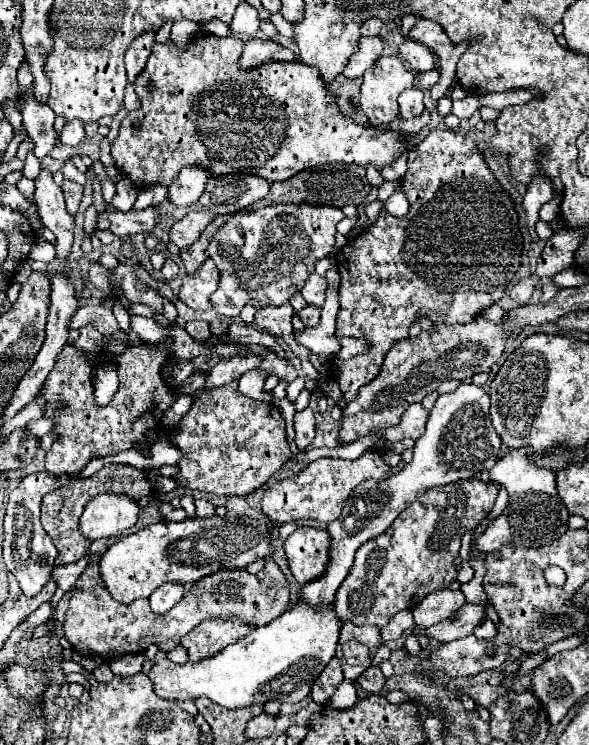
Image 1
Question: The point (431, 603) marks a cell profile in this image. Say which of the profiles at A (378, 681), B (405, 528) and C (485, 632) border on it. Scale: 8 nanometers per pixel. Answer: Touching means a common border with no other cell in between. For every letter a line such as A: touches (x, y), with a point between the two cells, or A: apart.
A: apart
B: touches (427, 594)
C: apart

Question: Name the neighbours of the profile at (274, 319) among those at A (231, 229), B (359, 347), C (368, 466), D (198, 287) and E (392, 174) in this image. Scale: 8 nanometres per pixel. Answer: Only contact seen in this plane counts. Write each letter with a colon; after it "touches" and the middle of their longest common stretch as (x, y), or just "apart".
A: touches (272, 306)
B: apart
C: apart
D: apart
E: apart

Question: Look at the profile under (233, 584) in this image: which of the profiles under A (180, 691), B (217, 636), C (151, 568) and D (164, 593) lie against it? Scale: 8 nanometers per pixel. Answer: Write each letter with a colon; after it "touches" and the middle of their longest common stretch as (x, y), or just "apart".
A: touches (268, 622)
B: touches (215, 616)
C: touches (215, 573)
D: touches (169, 609)

